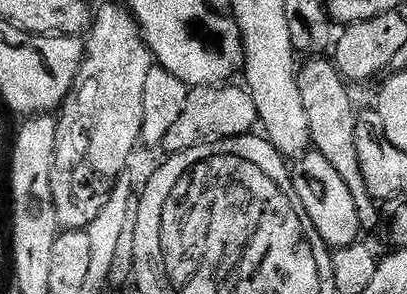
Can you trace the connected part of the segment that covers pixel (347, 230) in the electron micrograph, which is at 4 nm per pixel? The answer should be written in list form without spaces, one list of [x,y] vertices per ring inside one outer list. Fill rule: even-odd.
[[[309,151],[301,153],[299,157],[291,162],[290,172],[292,174],[292,186],[302,203],[306,207],[306,215],[310,215],[310,223],[322,235],[322,239],[332,249],[341,249],[347,245],[357,244],[360,233],[362,218],[354,207],[354,197],[350,195],[350,189],[346,183],[342,183],[342,175],[326,163],[321,153]]]

